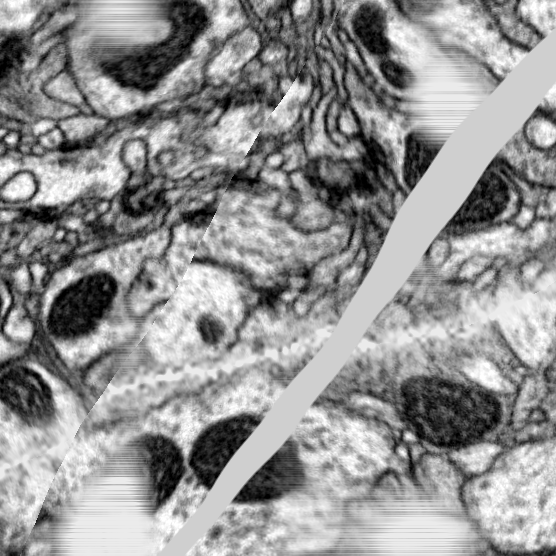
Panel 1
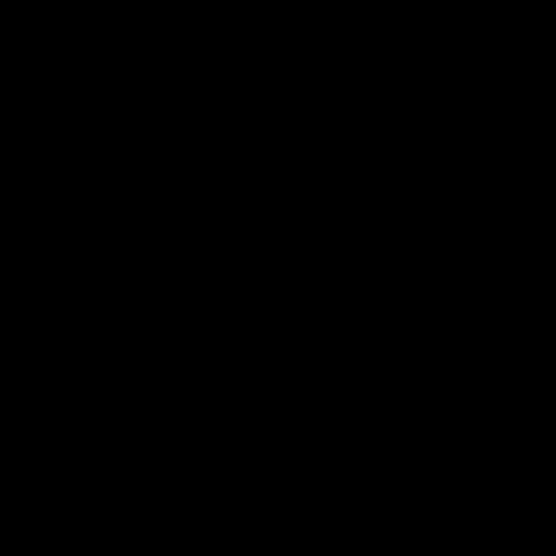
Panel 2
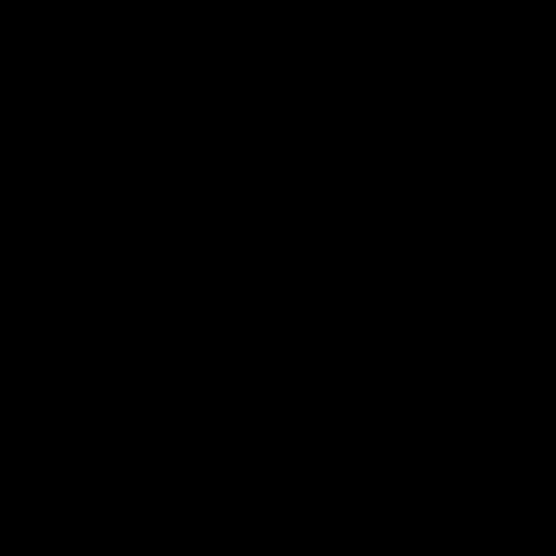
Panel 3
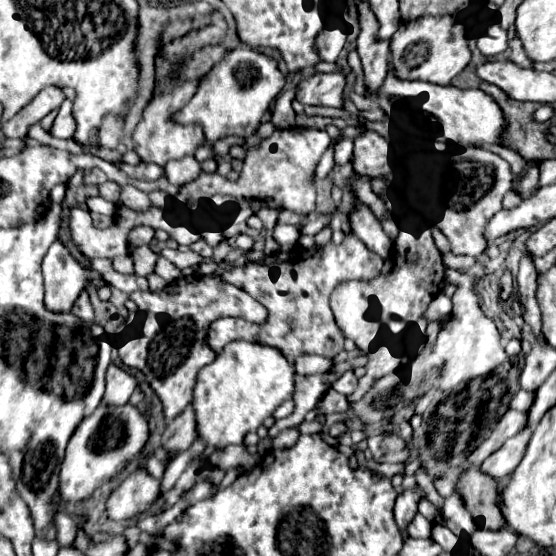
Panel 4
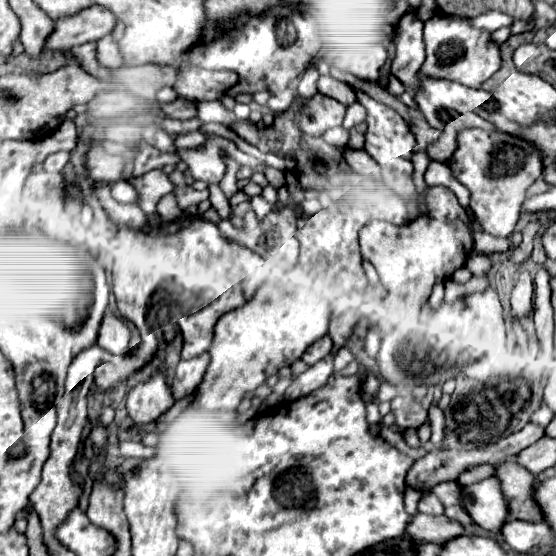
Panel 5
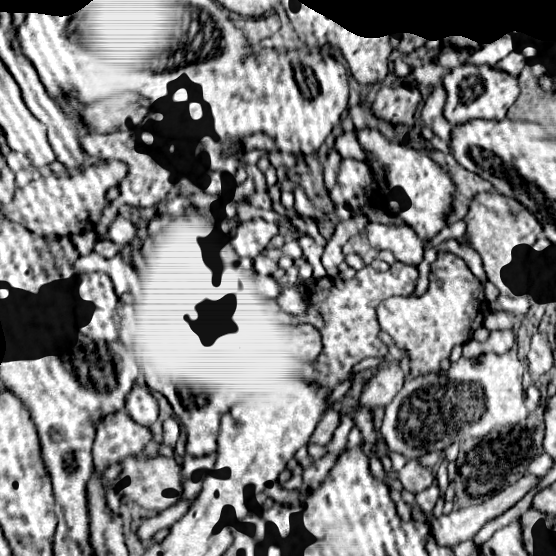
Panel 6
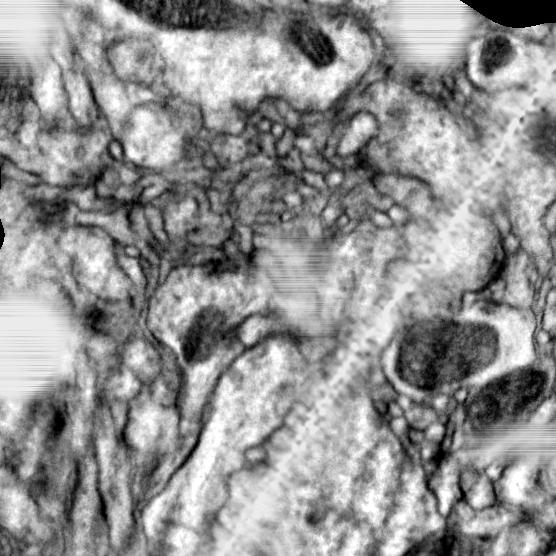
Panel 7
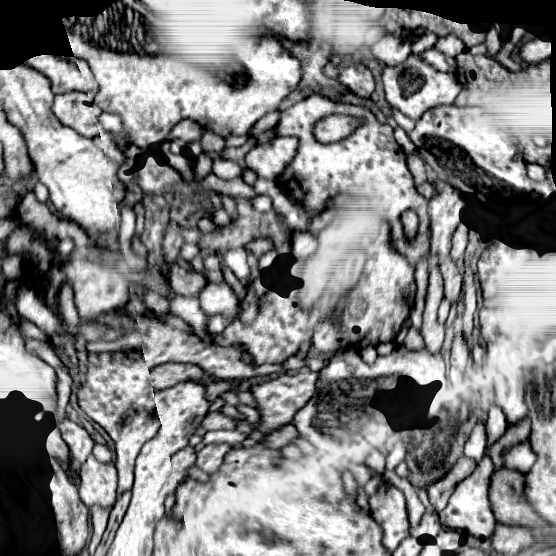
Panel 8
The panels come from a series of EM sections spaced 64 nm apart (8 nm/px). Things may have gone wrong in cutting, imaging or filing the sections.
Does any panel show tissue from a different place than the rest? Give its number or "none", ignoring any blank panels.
none

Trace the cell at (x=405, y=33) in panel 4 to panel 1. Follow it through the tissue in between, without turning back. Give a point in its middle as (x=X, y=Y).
(x=457, y=14)

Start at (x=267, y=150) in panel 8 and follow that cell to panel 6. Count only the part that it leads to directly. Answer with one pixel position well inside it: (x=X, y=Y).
(x=353, y=179)

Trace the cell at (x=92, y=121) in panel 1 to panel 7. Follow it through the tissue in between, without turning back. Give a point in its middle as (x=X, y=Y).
(x=229, y=149)

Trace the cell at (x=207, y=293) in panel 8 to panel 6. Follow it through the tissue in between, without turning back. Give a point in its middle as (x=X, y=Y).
(x=269, y=288)

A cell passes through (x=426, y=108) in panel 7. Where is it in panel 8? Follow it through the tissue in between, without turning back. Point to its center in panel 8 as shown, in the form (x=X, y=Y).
(x=372, y=163)

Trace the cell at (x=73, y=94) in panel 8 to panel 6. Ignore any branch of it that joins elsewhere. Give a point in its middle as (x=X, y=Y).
(x=124, y=111)

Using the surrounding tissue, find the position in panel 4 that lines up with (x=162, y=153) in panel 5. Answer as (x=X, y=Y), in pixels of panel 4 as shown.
(x=147, y=225)

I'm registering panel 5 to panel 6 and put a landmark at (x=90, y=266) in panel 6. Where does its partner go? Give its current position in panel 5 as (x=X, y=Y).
(x=35, y=172)

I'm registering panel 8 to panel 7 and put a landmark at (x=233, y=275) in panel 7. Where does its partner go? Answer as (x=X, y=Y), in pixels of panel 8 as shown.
(x=146, y=321)

